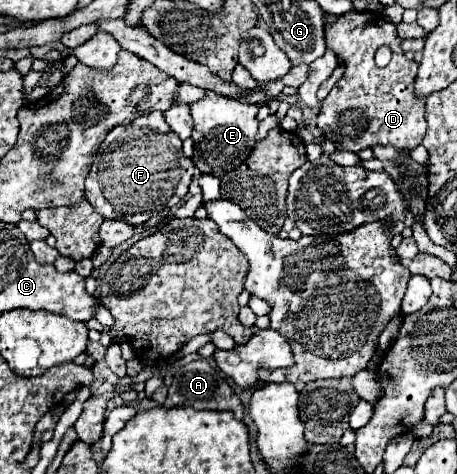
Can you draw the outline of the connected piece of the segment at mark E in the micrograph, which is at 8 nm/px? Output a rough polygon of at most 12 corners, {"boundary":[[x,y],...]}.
{"boundary":[[206,92],[190,106],[194,158],[222,178],[252,152],[258,106]]}

